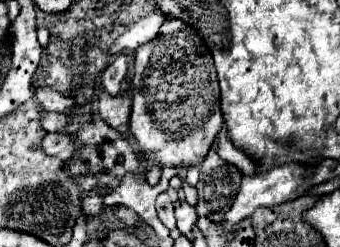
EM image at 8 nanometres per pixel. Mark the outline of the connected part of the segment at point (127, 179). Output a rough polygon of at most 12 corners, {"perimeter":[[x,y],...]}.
{"perimeter":[[165,168],[149,186],[145,176],[127,172],[103,198],[103,206],[125,204],[145,222],[157,218],[155,198],[181,168]]}

